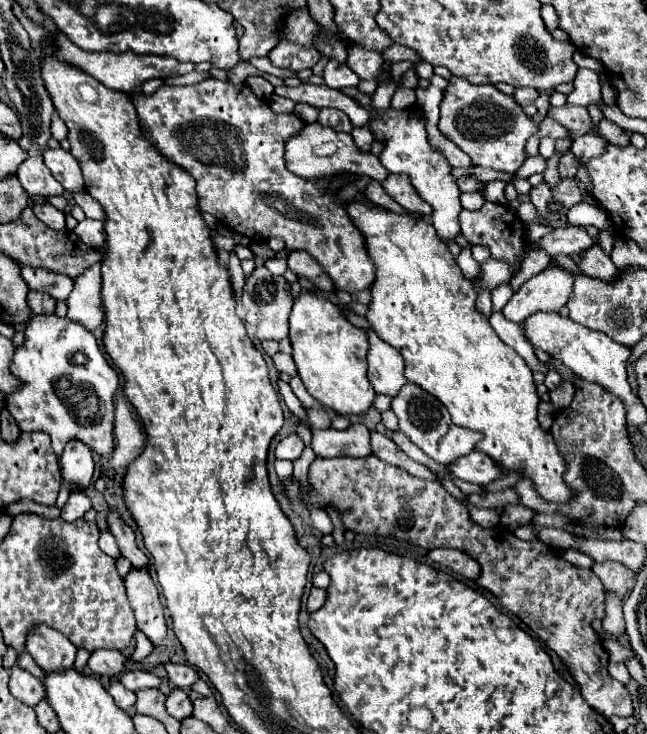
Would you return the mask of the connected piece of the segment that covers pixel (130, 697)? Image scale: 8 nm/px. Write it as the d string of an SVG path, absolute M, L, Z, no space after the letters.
M112 683L112 685L110 685L110 689L108 689L108 693L114 697L114 701L116 701L116 705L118 705L120 709L128 711L128 715L132 715L132 713L134 713L136 695L134 695L132 691L124 689L120 683Z

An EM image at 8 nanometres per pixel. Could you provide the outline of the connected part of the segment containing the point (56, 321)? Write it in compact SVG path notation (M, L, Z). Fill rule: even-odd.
M32 315L26 325L26 341L16 347L10 371L22 385L6 397L6 409L22 431L48 433L58 455L70 439L80 439L102 457L112 453L112 399L120 379L88 329L66 317ZM76 351L86 355L86 365L76 367L72 363Z

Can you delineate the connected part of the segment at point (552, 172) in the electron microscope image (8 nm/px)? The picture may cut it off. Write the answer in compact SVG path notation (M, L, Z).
M555 151L554 154L550 158L548 158L547 167L543 172L544 180L554 185L557 185L560 179L557 170L557 165L560 158L561 155L557 151Z

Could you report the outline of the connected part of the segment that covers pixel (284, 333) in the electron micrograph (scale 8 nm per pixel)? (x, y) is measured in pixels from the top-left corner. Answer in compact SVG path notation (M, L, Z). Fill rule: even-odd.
M264 265L256 267L252 271L252 275L246 277L246 285L242 291L242 303L248 309L246 323L256 327L256 337L260 341L264 341L264 339L280 341L280 339L288 337L288 317L290 317L290 311L294 305L294 297L290 293L290 285L286 283L284 277L272 275Z

